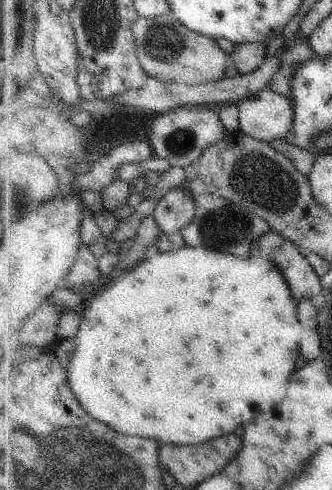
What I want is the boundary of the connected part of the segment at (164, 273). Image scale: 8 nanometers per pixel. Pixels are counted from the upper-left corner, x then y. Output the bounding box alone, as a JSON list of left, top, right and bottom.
[69,247,305,446]

